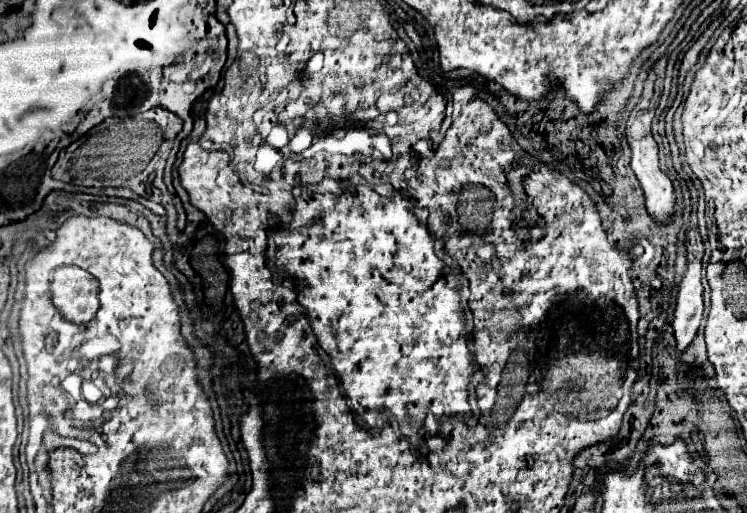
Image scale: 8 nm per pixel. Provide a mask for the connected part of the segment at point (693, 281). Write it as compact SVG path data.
M687 243L687 273L679 287L677 309L675 309L675 339L677 349L683 353L697 335L701 315L703 315L703 285L701 285L701 257L703 245Z

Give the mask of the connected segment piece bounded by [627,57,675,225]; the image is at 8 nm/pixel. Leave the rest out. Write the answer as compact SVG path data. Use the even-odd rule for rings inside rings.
M665 57L659 59L659 63L649 71L649 77L647 77L645 89L643 89L643 97L627 121L627 141L631 145L631 167L645 191L647 211L653 217L653 221L659 225L669 223L675 215L675 191L673 191L669 177L659 169L659 151L657 151L657 143L651 135L651 121L655 117L655 109L659 107L659 99L663 93L663 79L665 79Z

